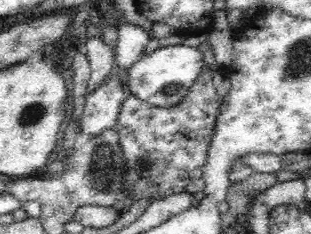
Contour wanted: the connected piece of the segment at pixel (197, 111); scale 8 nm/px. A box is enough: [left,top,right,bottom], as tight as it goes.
[116,64,220,204]

